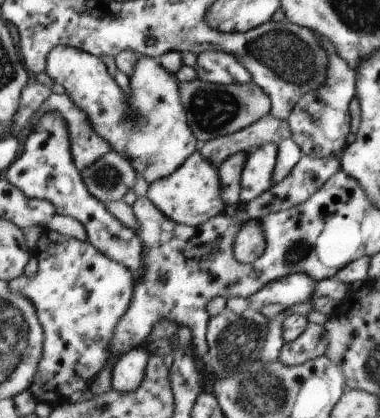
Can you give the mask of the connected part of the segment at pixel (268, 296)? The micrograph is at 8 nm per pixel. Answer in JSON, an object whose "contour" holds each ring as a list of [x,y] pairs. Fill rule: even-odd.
{"contour":[[[288,274],[282,276],[280,280],[270,282],[264,290],[250,298],[234,297],[227,299],[226,309],[237,313],[246,310],[264,310],[271,304],[282,304],[282,306],[292,306],[299,302],[311,300],[314,284],[306,274]]]}

